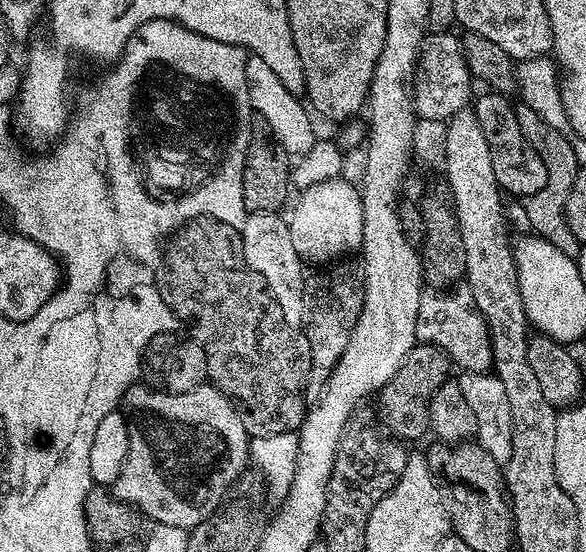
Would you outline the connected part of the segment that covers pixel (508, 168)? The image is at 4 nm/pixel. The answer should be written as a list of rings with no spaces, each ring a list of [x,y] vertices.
[[[492,90],[484,91],[484,93],[484,96],[474,97],[473,109],[489,148],[496,182],[508,197],[511,195],[526,198],[537,194],[546,182],[545,162],[541,162],[537,150],[533,150],[529,142],[525,142],[525,134],[521,134],[521,126],[517,126],[515,104],[506,95],[500,95]]]

